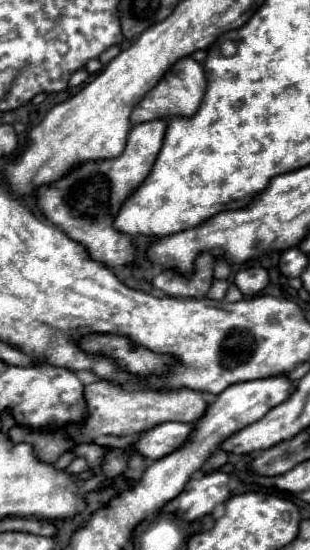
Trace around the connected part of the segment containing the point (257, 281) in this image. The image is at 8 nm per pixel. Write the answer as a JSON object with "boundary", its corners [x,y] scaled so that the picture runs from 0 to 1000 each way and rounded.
{"boundary":[[[794,485],[794,489],[768,493],[755,504],[755,518],[794,540],[832,536],[865,518],[865,511],[871,511],[871,504],[852,485]]]}

